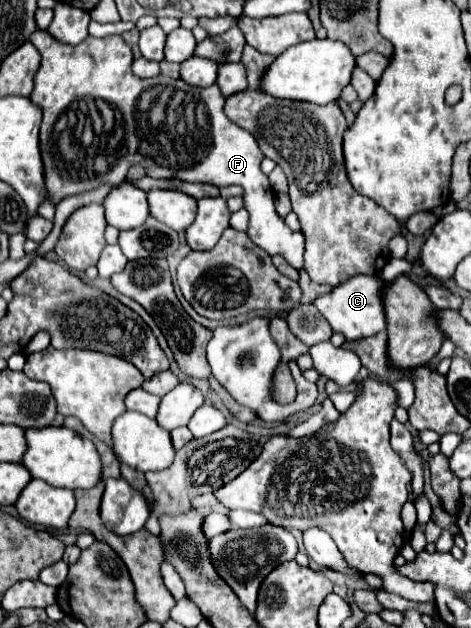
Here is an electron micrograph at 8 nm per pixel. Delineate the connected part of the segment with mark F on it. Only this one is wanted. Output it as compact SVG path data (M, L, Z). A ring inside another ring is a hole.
M37 29L29 41L37 47L41 53L41 67L35 73L35 89L31 93L31 101L43 111L43 123L39 131L39 145L41 145L41 159L43 159L43 175L45 175L45 187L49 197L39 205L39 215L45 219L53 219L55 205L65 199L67 195L75 193L85 193L85 191L95 191L101 185L121 185L125 181L125 175L129 167L141 165L149 177L159 177L159 179L179 179L179 181L189 181L189 183L209 183L215 187L223 185L239 185L243 187L243 203L249 213L249 227L247 235L251 241L267 251L269 255L281 255L285 257L295 269L303 267L303 247L305 247L305 237L301 231L293 231L285 225L283 217L277 215L275 205L273 205L273 189L269 185L267 175L261 171L261 161L263 153L255 143L255 137L235 125L225 113L223 105L225 99L219 91L217 85L211 87L191 87L181 79L171 79L165 75L157 75L153 79L139 79L131 73L131 61L133 53L129 45L121 37L105 37L105 39L95 39L87 37L79 45L63 45L55 41L47 31ZM83 97L93 97L93 99L103 99L113 109L117 111L117 125L111 131L103 133L83 133L75 135L73 131L57 133L55 123L59 119L59 113L63 115L69 105L77 99Z

